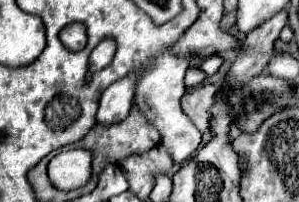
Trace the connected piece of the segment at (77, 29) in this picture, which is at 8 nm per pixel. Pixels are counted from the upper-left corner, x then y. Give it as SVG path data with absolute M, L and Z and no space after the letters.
M69 24L61 30L59 34L61 42L65 46L69 46L69 50L81 50L81 46L87 44L87 36L85 36L85 28L81 24Z

